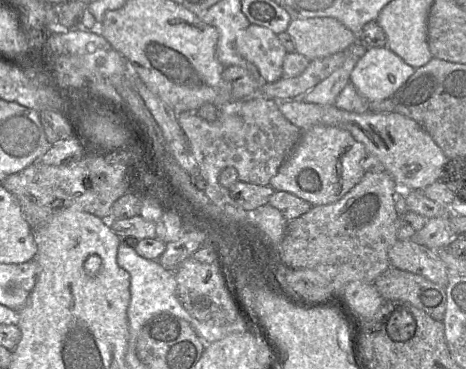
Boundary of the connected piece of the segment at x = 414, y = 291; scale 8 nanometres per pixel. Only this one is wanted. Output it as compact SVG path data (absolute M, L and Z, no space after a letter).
M395 267L384 271L374 285L384 300L408 302L423 310L436 321L442 321L446 311L446 286Z

